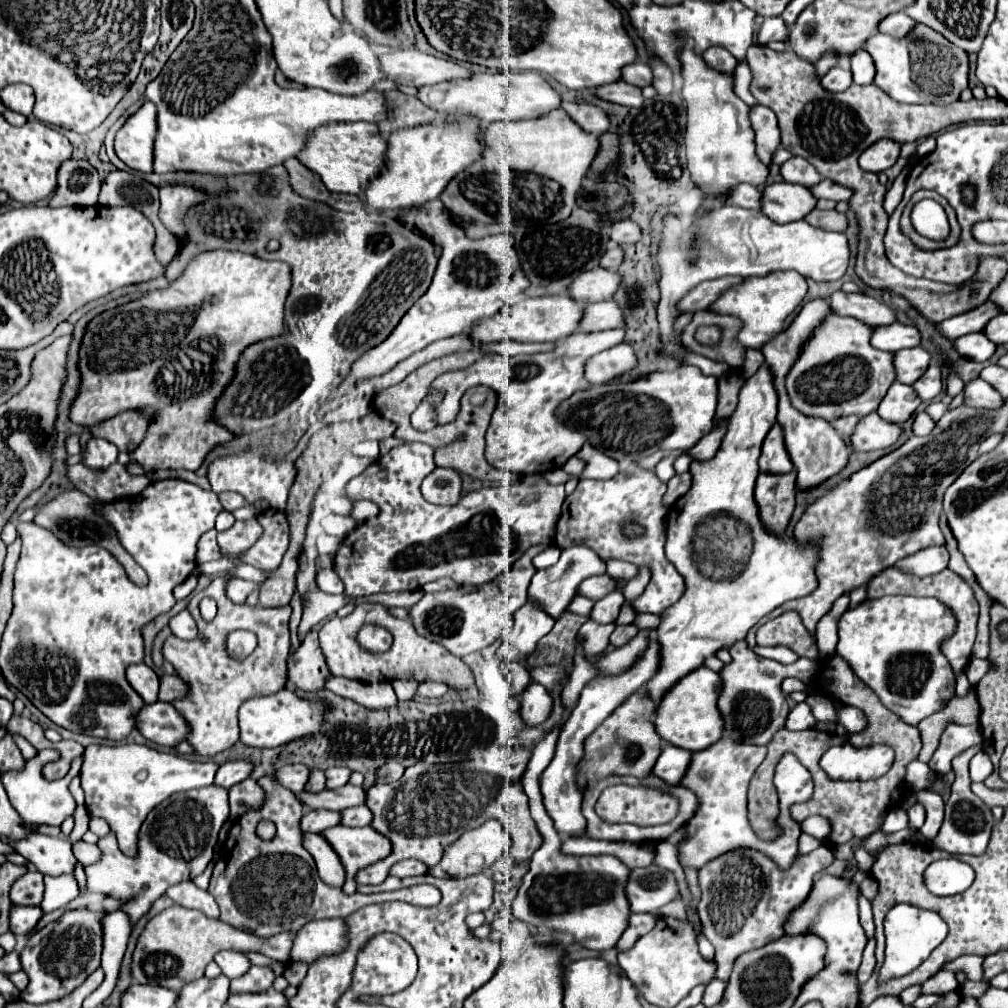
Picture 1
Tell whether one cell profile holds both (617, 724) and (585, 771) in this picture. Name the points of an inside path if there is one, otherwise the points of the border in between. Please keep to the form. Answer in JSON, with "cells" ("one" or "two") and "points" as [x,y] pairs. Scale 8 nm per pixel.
{"cells":"one","points":[[603,743]]}

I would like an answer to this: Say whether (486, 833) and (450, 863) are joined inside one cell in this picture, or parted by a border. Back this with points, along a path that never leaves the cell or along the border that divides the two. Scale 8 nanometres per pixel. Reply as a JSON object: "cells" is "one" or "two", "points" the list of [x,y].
{"cells":"one","points":[[467,850]]}

